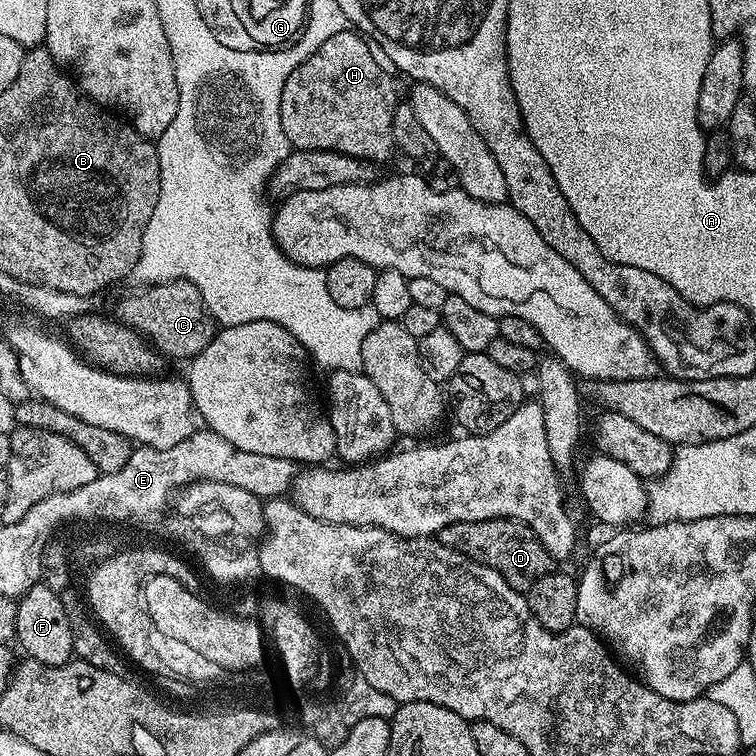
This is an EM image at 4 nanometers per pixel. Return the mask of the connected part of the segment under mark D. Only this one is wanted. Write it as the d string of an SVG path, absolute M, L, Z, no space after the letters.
M499 516L478 522L454 522L441 530L438 538L443 544L470 557L474 562L502 574L507 584L523 593L527 593L528 588L538 582L538 578L554 570L552 555L548 553L546 546L542 546L531 526L521 520L507 520L505 516Z

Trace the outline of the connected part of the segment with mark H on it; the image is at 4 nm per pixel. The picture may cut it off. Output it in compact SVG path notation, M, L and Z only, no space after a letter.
M345 30L326 38L282 86L282 130L289 145L293 149L334 150L373 162L390 159L396 148L394 110L398 103L391 75L361 33Z

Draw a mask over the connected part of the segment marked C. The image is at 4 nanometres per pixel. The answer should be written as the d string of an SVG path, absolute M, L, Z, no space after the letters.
M161 280L149 283L145 288L148 288L145 292L140 292L137 296L128 296L117 306L115 315L119 322L147 341L161 357L173 356L176 360L187 361L197 356L212 340L214 324L209 317L208 309L204 306L204 299L196 291L196 287L189 280Z

